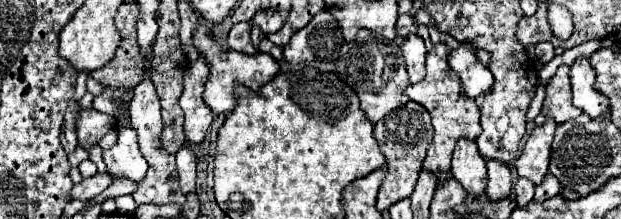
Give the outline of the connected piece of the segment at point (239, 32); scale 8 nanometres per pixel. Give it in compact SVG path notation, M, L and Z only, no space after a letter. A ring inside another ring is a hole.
M240 22L240 24L234 24L230 34L228 34L228 46L232 50L240 50L244 54L256 54L258 50L254 48L254 44L250 42L250 28L252 24L250 22Z

